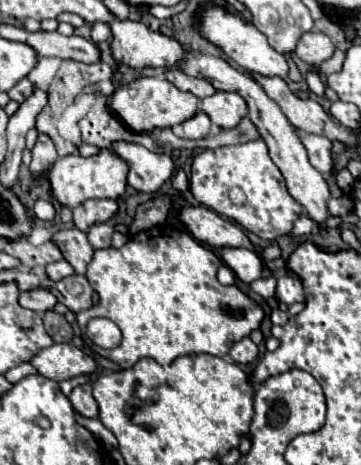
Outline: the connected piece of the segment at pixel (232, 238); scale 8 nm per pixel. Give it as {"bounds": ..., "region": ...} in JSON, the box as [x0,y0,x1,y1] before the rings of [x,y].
{"bounds":[180,206,252,248],"region":[[[188,206],[182,208],[180,220],[188,232],[212,248],[252,248],[252,242],[236,224],[224,220],[214,210],[206,206]]]}

